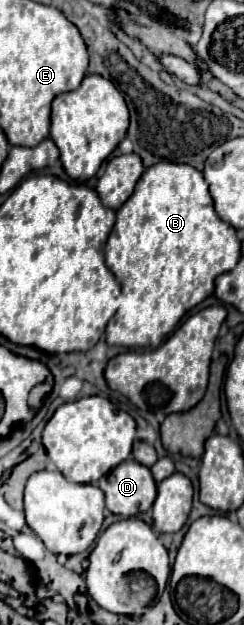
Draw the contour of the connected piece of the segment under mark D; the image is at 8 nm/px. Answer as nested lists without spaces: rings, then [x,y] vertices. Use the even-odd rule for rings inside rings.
[[[132,459],[120,463],[98,485],[106,495],[108,511],[122,517],[146,513],[158,495],[150,469]]]

